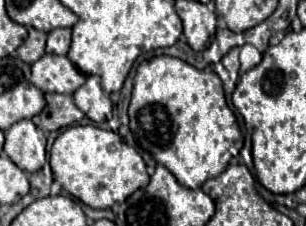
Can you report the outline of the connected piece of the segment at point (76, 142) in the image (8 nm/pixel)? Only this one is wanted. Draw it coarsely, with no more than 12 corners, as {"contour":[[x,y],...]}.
{"contour":[[78,124],[52,144],[54,180],[90,208],[150,180],[117,132]]}

